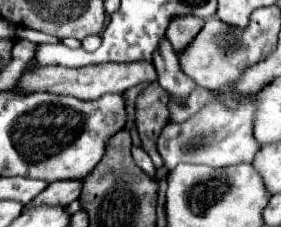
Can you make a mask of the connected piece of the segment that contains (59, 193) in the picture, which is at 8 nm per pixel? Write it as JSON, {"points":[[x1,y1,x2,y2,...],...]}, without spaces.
{"points":[[64,179,64,181,56,181,56,183,50,183,48,185,48,189,46,191,42,191,42,195,38,195,38,199,34,201,34,203,30,203,30,205,26,205,26,209,28,207,32,207,32,205,38,205,38,203,50,203,50,205,68,205,68,203,72,203,72,201,76,201,78,197,80,197,80,191,82,191,82,181,80,179]]}

